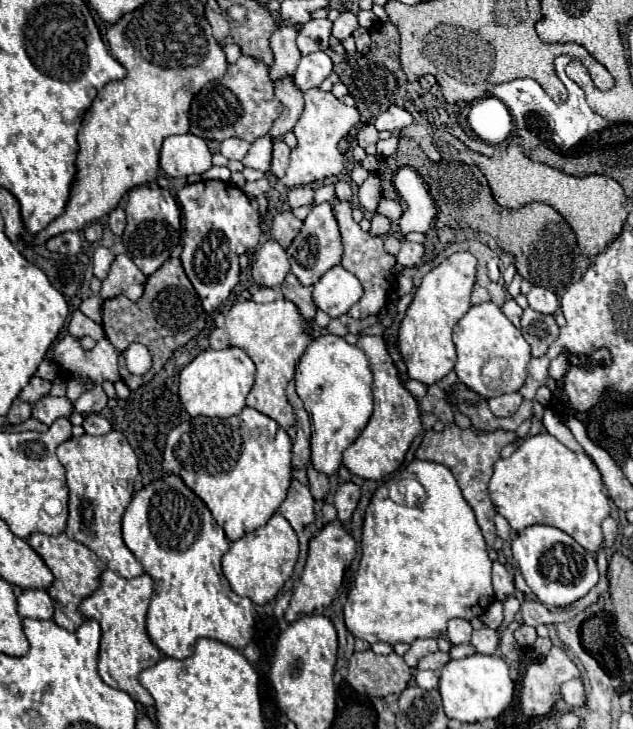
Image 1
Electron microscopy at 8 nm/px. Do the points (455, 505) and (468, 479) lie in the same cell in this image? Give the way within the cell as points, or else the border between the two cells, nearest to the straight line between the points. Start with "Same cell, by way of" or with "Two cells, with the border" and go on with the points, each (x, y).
Two cells, with the border (418, 459), (440, 463), (453, 473), (465, 501), (469, 503), (474, 511), (477, 525), (481, 528), (488, 549)

